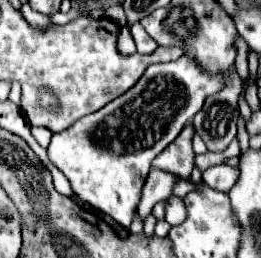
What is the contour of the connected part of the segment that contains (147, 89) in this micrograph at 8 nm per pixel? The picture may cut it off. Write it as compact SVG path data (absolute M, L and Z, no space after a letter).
M182 55L170 63L150 65L128 93L110 101L108 107L78 119L66 131L52 135L48 159L66 175L80 201L110 215L128 229L134 221L152 161L192 121L202 109L204 99L218 93L224 85L224 75L204 73L192 57Z

